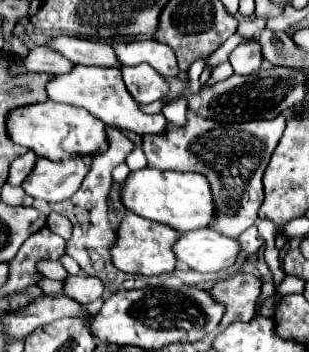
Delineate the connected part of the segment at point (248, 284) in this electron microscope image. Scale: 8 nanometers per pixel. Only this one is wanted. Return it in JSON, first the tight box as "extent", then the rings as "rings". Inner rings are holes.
{"extent":[209,273,261,331],"rings":[[[237,273],[225,281],[219,281],[209,291],[213,301],[225,307],[219,331],[233,321],[249,321],[257,313],[257,299],[261,293],[261,279],[249,273]]]}

